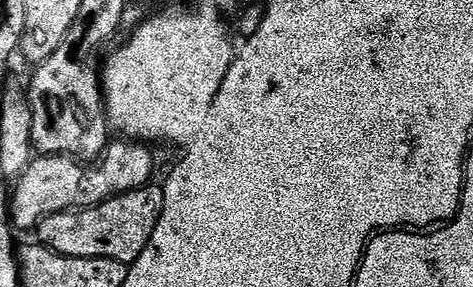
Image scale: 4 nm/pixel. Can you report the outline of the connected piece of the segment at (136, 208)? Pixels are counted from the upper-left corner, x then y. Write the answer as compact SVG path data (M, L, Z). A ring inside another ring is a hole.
M160 185L141 186L126 194L108 198L98 206L55 212L55 216L47 216L47 220L37 225L35 237L40 245L63 256L132 264L143 252L143 248L147 248L164 207L165 191Z

